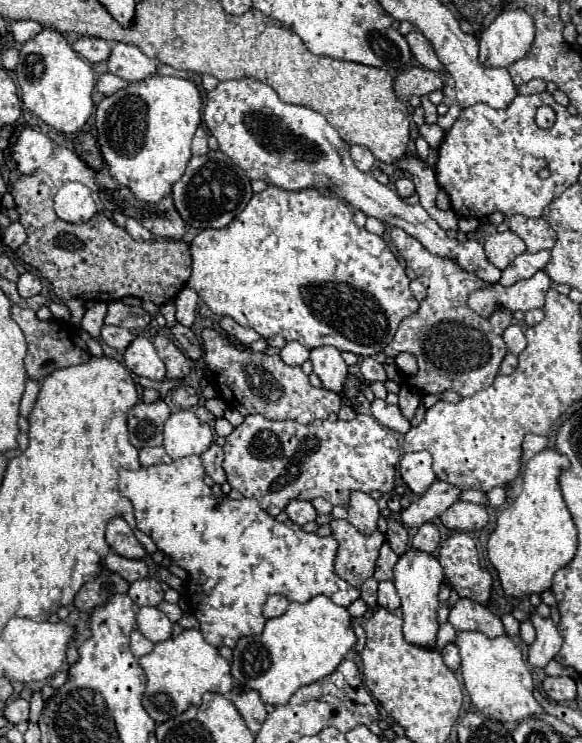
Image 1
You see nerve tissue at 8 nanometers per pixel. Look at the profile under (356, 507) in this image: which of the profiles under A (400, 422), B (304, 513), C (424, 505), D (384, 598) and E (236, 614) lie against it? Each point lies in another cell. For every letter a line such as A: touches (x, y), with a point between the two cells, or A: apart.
A: apart
B: apart
C: apart
D: apart
E: apart

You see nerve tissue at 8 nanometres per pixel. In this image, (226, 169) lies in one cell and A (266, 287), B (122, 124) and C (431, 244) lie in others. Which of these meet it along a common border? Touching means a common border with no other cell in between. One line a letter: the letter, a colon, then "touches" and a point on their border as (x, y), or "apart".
A: touches (232, 220)
B: touches (181, 175)
C: touches (236, 164)

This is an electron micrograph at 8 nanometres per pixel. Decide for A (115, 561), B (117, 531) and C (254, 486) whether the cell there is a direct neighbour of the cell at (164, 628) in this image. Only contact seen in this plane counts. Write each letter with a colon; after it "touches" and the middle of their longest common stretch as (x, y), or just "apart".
A: apart
B: apart
C: apart

